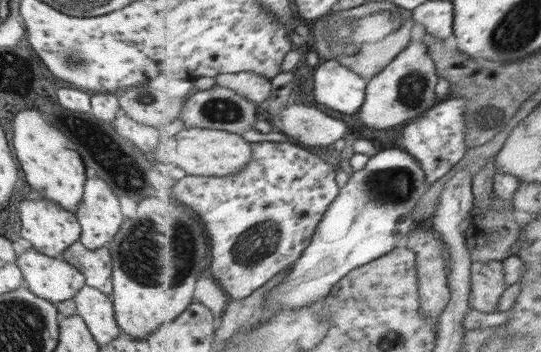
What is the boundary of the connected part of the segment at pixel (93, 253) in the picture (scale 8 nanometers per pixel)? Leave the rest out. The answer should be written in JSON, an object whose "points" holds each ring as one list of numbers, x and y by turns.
{"points":[[76,239,63,250,60,258,82,273,86,286,111,294,111,256,106,246,90,250]]}

